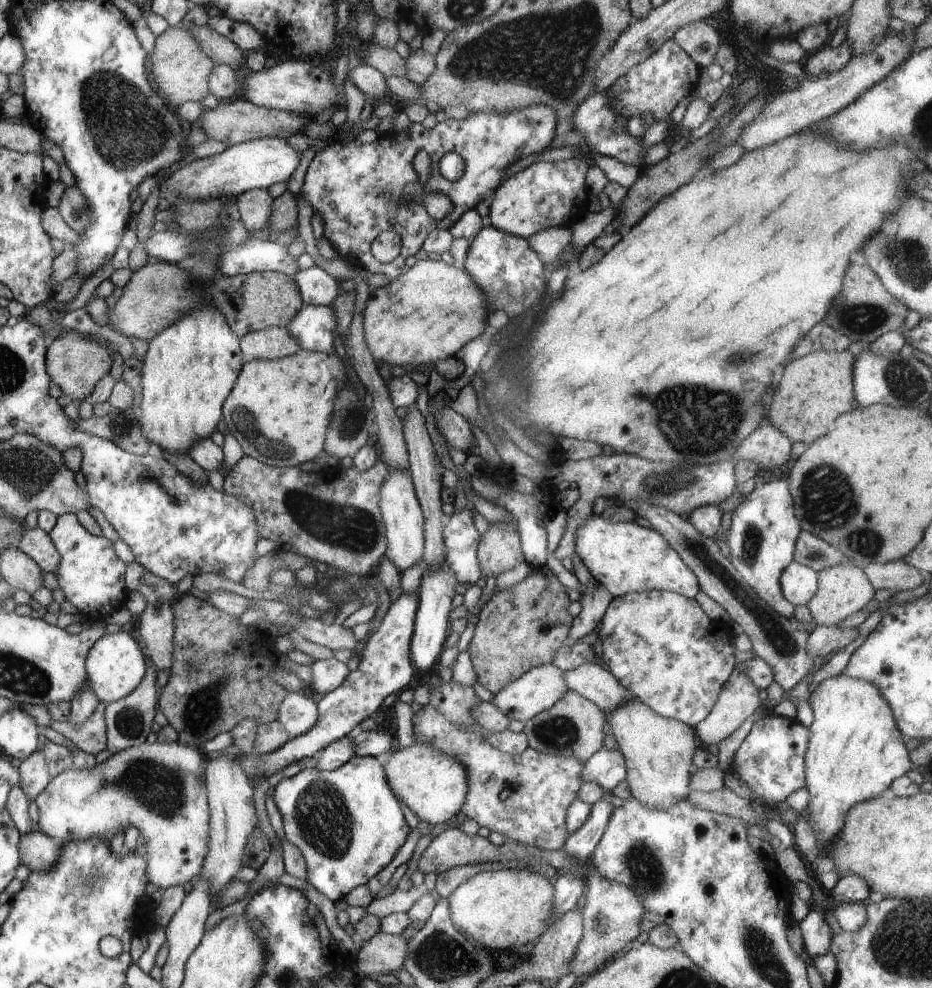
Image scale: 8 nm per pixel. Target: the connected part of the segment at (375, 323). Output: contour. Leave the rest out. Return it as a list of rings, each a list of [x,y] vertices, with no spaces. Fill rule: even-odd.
[[[418,260],[384,288],[370,293],[363,311],[364,340],[375,364],[385,363],[395,373],[399,370],[415,370],[418,367],[434,366],[438,360],[456,357],[468,342],[486,334],[488,329],[488,302],[484,292],[470,280],[470,274],[458,263],[448,264],[442,260]]]

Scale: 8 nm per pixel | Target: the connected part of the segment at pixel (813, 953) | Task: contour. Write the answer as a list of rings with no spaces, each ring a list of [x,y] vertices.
[[[812,910],[802,922],[797,924],[804,938],[804,949],[810,958],[818,958],[830,951],[834,933],[826,922],[825,914],[827,913]]]

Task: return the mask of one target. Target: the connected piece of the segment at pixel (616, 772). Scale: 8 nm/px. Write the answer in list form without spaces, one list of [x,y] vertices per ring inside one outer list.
[[[604,747],[584,763],[584,770],[582,770],[583,782],[596,782],[604,791],[612,791],[626,778],[626,760],[622,752]]]

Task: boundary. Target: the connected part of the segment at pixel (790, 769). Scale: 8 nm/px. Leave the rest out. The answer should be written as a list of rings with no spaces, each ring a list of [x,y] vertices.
[[[768,712],[764,718],[754,722],[752,731],[738,748],[729,770],[748,784],[755,801],[770,817],[777,817],[772,812],[778,808],[778,805],[785,802],[794,791],[806,786],[804,754],[808,749],[809,739],[808,726],[797,720],[789,720]]]

